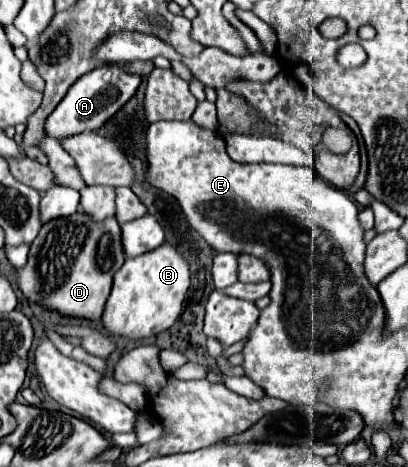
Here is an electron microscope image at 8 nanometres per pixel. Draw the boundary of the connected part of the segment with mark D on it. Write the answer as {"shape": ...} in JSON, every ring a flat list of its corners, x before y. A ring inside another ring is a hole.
{"shape":[[77,210,69,218,53,218,43,224,39,238,31,244,27,266,19,270,19,288,29,302,39,302,65,316,99,320,111,292,113,274,123,262,125,250,117,218,95,220]]}

